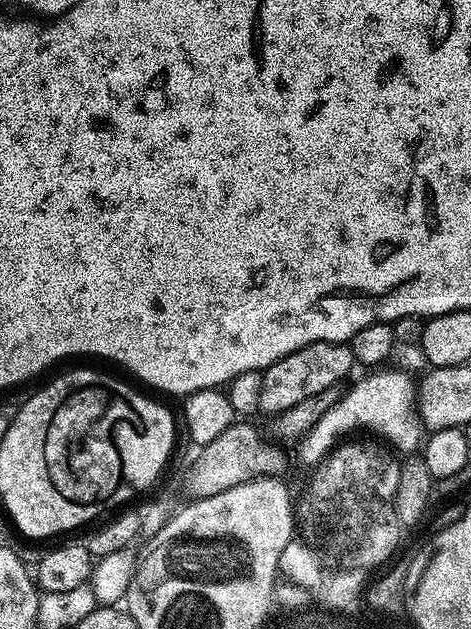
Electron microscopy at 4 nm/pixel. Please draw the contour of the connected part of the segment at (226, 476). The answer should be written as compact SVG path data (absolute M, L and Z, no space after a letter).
M235 422L215 442L204 445L193 464L193 473L189 480L193 486L193 496L214 496L223 490L231 490L231 486L239 486L248 480L273 478L285 468L285 456L273 444L268 444L255 429L252 423Z

